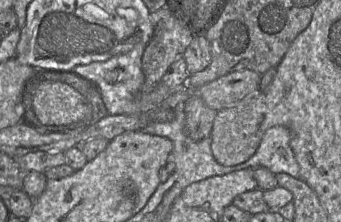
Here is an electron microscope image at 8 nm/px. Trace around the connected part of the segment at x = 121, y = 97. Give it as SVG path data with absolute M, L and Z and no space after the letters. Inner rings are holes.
M138 44L132 50L114 56L106 61L92 62L90 64L78 65L72 68L75 72L96 81L99 88L101 88L103 102L109 115L132 115L150 112L154 109L158 109L161 103L174 93L174 90L164 85L162 81L156 85L152 91L143 91L145 75L142 69L142 57L146 46L146 44ZM108 71L117 72L117 83L110 84L105 80L105 75Z

